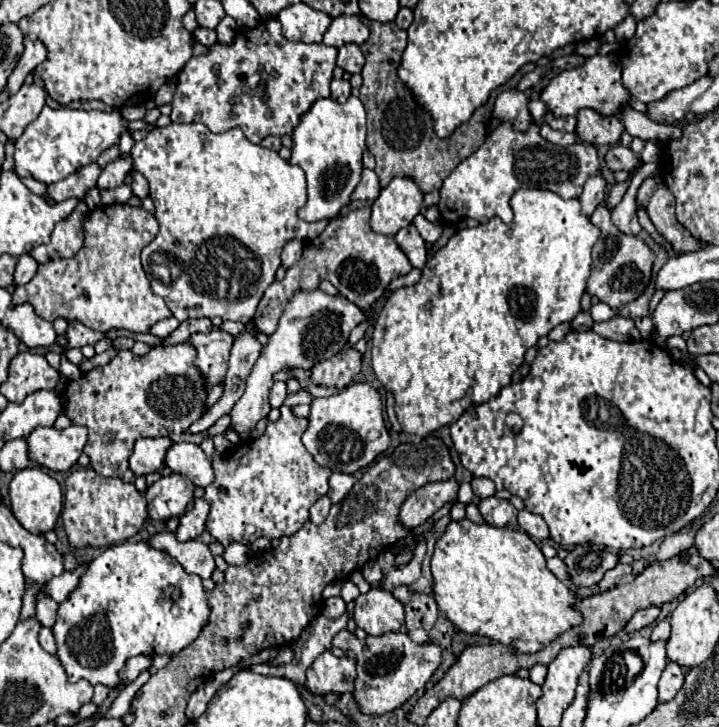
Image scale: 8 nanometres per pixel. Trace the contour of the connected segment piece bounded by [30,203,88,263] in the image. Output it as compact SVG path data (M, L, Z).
M78 203L78 207L64 221L56 223L56 227L50 235L50 241L40 247L34 247L30 251L30 255L38 263L46 263L56 257L72 257L82 247L80 227L82 227L82 219L86 213L88 213L86 203Z

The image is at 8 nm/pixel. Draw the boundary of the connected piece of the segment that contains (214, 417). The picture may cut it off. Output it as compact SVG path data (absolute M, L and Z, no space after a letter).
M248 323L248 333L242 333L236 337L232 351L230 351L230 367L228 367L228 373L224 379L224 395L220 397L218 403L212 405L212 409L204 417L200 417L196 423L192 423L186 429L186 433L202 433L202 431L210 429L242 397L246 377L250 375L250 371L260 355L260 347L262 347L256 341L254 333L256 333L256 327L252 327L252 323Z

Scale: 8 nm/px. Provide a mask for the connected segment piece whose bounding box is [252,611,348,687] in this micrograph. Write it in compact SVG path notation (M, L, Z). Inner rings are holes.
M348 611L344 615L340 615L338 619L326 619L326 617L316 617L300 635L300 639L296 639L292 643L294 647L294 659L286 665L272 665L268 663L260 663L260 665L252 665L254 673L260 675L272 675L272 677L286 677L290 681L294 681L300 687L306 687L306 669L312 665L312 661L324 653L326 649L332 649L332 637L346 629L348 623Z

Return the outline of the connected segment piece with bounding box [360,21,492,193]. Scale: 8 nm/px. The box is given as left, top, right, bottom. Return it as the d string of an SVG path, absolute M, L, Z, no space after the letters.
M394 21L366 23L370 27L370 37L360 45L366 57L366 65L362 69L364 83L360 87L360 99L368 113L366 145L368 151L376 157L374 171L380 177L380 185L384 187L394 177L406 175L410 179L416 179L424 193L440 189L444 179L484 143L488 135L488 119L492 119L492 103L486 103L480 109L476 109L466 125L458 127L450 137L440 139L434 133L434 121L430 113L416 101L406 83L398 79L398 67L408 43L408 33L400 29Z

